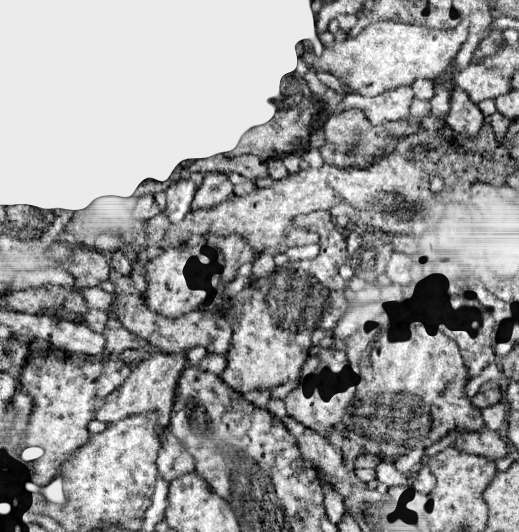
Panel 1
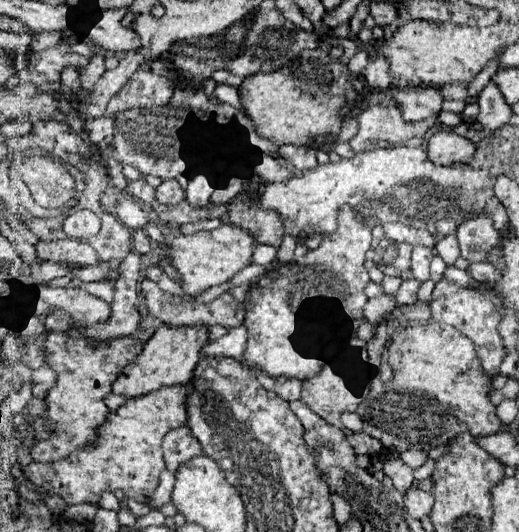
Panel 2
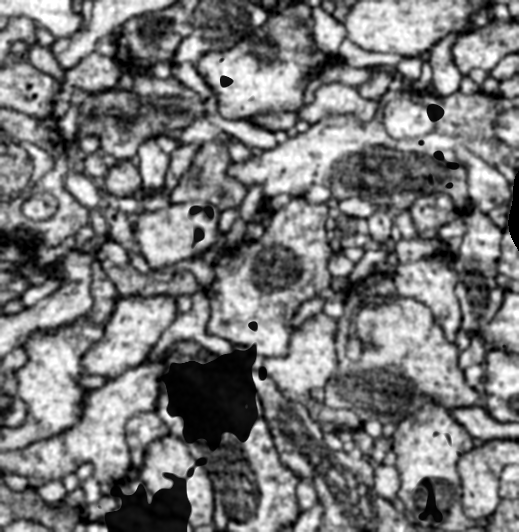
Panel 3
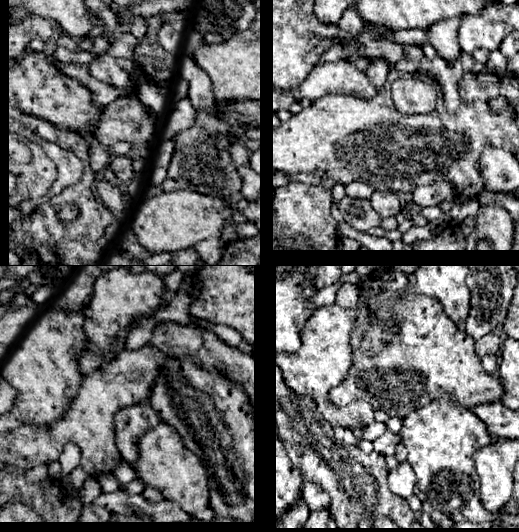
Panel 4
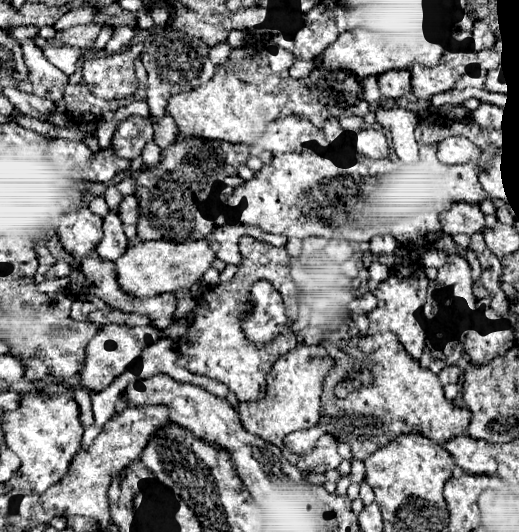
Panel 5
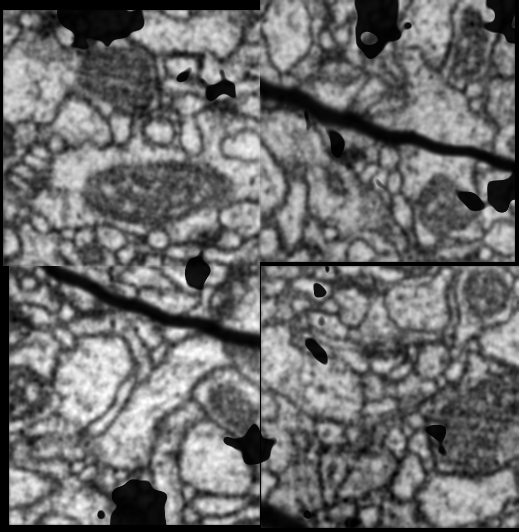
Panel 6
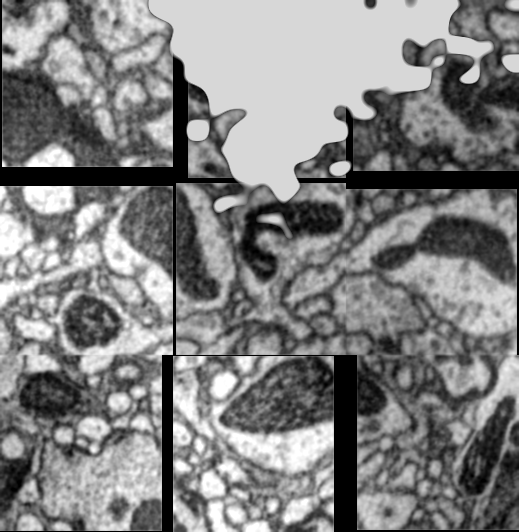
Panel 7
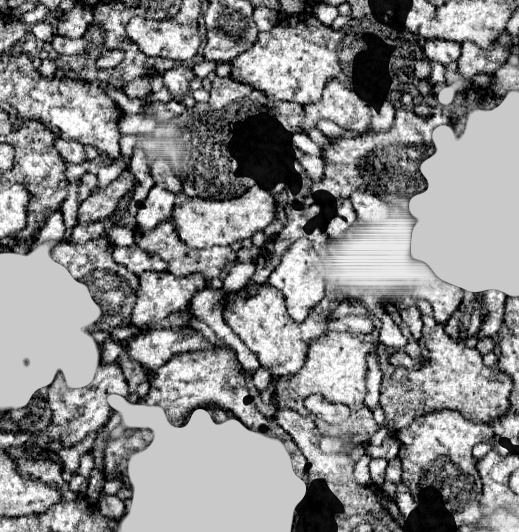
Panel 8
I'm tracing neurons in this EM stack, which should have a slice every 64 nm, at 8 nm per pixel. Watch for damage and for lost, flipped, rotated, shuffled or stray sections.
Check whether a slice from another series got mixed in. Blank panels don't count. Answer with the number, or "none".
7

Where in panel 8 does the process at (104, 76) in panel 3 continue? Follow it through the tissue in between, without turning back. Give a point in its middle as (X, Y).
(64, 46)

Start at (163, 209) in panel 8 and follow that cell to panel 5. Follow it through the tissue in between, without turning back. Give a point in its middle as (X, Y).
(115, 243)

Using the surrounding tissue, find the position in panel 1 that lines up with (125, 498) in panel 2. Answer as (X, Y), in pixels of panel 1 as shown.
(122, 521)

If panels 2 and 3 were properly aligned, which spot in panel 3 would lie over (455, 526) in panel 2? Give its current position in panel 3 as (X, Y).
(420, 497)

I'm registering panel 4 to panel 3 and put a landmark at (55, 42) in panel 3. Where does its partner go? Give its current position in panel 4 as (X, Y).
(71, 44)

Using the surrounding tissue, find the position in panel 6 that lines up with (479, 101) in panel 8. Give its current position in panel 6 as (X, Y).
(219, 118)

